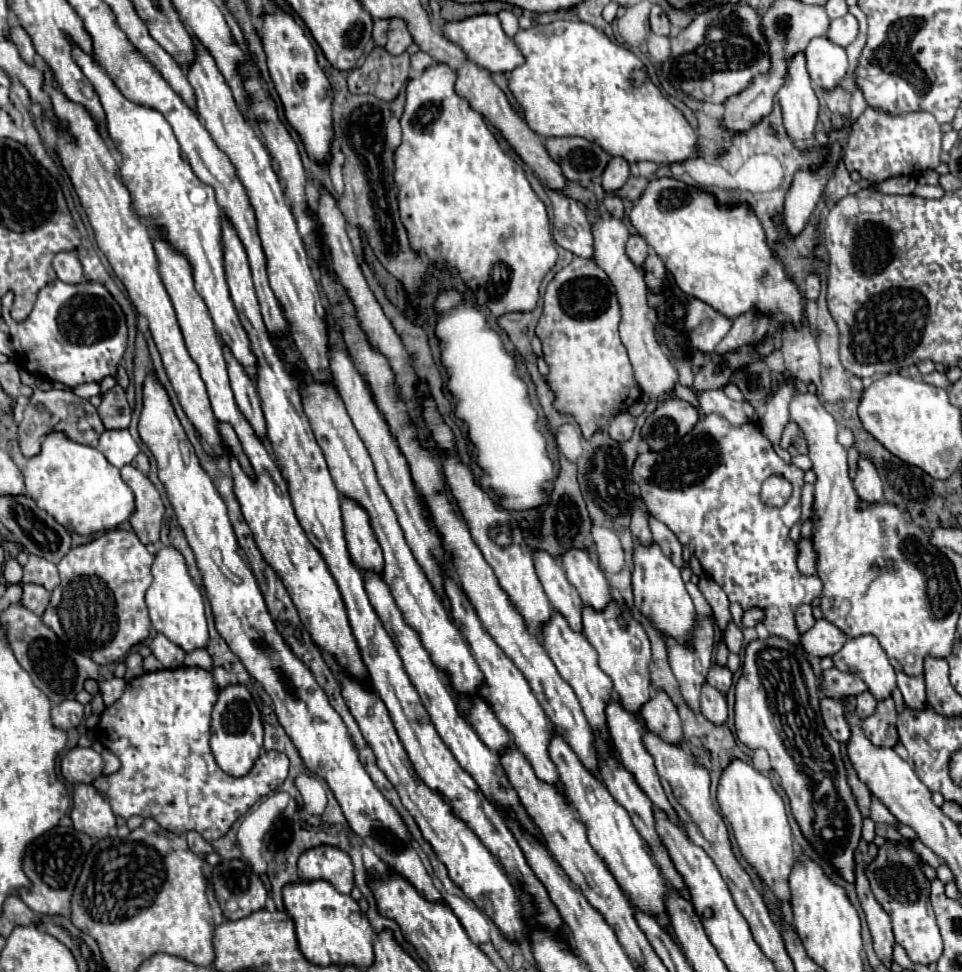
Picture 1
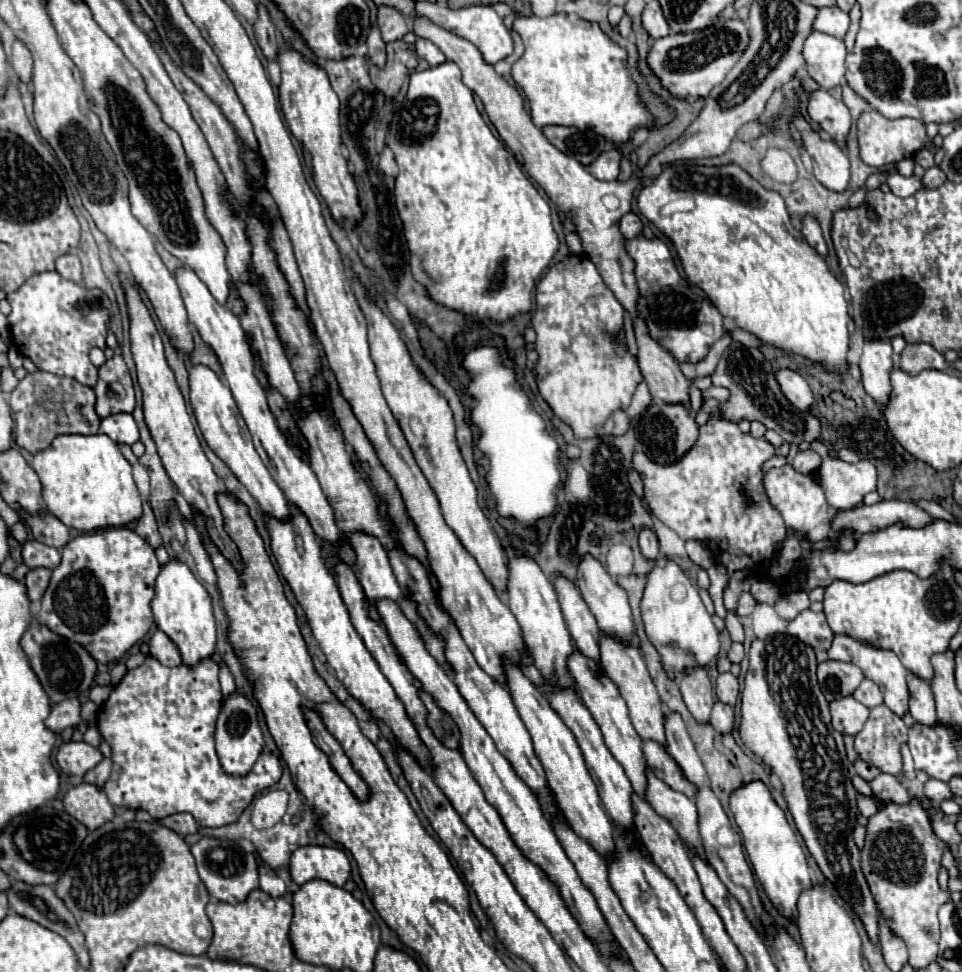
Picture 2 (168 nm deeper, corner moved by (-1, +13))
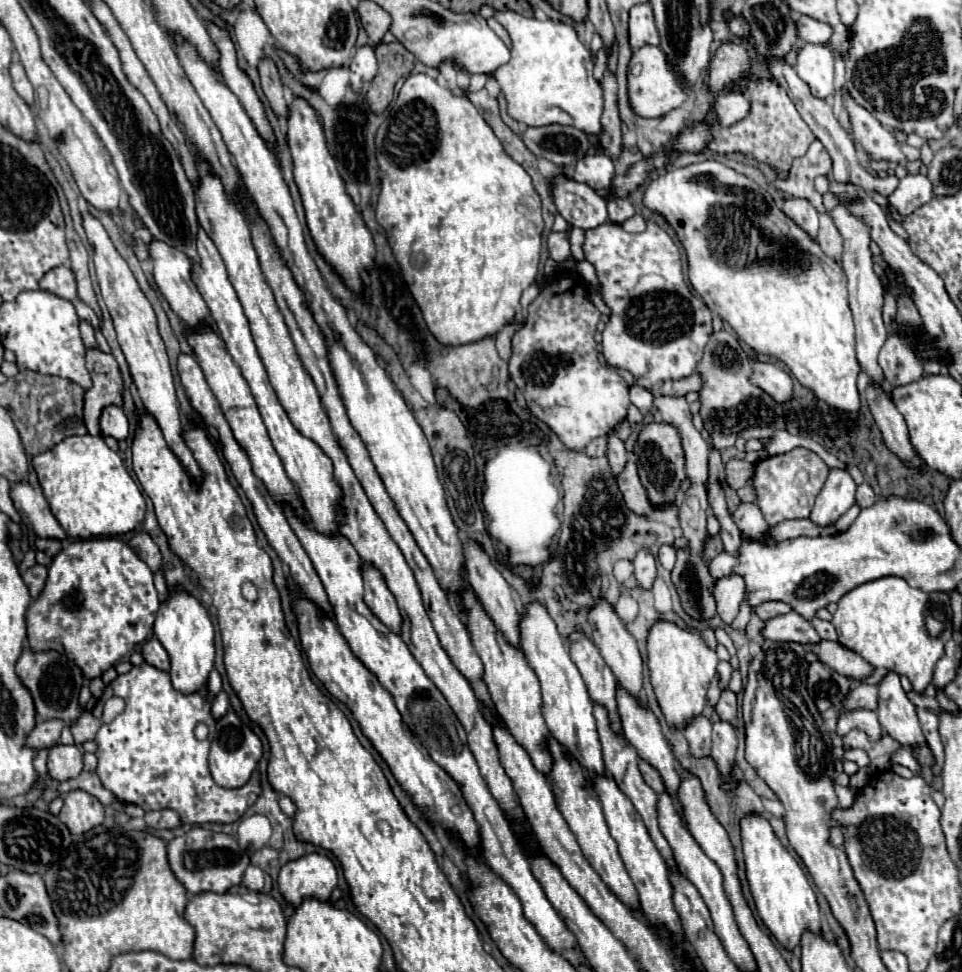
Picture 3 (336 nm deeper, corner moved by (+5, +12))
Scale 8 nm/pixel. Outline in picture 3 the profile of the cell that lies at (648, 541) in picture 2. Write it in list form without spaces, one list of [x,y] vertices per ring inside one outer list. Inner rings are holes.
[[[641,549],[635,559],[633,559],[633,565],[635,565],[635,577],[639,581],[641,587],[645,589],[651,589],[653,581],[655,581],[655,557],[647,551],[647,549]]]

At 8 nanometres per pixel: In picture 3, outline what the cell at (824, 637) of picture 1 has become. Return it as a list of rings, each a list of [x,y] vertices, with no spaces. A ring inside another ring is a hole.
[[[797,611],[769,619],[765,625],[765,637],[773,641],[795,641],[801,645],[821,643],[821,637],[813,629],[811,621],[801,617]]]

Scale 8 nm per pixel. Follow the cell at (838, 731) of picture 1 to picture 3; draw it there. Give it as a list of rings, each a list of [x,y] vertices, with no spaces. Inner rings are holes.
[[[851,709],[837,717],[835,733],[839,737],[849,733],[851,729],[863,729],[871,739],[879,739],[881,735],[881,725],[877,721],[877,715],[875,711],[869,711],[869,709]]]

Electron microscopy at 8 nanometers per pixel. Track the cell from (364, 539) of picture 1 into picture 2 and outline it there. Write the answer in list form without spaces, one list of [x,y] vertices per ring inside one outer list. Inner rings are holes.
[[[361,532],[349,540],[357,552],[357,574],[367,598],[399,602],[403,592],[379,540],[373,536],[363,536]]]

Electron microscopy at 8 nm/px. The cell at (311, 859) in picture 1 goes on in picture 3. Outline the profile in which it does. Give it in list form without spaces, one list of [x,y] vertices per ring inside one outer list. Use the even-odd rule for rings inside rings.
[[[309,853],[285,863],[279,871],[279,891],[291,905],[305,897],[327,901],[337,885],[337,869],[327,855]]]

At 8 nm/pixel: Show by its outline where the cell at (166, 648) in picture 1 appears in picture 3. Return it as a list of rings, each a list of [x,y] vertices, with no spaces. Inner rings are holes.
[[[153,637],[153,639],[149,639],[145,645],[143,645],[143,649],[141,649],[141,653],[143,653],[143,657],[145,657],[145,661],[149,663],[149,665],[153,665],[153,667],[157,667],[157,669],[161,669],[161,671],[169,671],[169,655],[167,655],[167,651],[165,651],[165,647]]]

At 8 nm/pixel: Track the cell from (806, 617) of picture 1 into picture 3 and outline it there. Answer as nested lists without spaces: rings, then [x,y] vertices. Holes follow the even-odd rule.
[[[769,601],[769,603],[761,603],[755,611],[757,611],[757,615],[759,615],[761,619],[767,621],[767,619],[773,619],[773,617],[779,617],[779,615],[789,613],[791,607],[785,605],[783,601]]]

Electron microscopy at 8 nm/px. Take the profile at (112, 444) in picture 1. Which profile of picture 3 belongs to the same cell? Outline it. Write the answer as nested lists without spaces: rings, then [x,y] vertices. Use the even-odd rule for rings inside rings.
[[[105,407],[101,415],[101,435],[103,437],[115,437],[117,441],[127,439],[129,435],[129,421],[121,407]]]

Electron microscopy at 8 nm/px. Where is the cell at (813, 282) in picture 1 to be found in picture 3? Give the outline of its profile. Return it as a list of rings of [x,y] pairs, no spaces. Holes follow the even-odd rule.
[[[787,199],[783,203],[783,213],[793,219],[811,239],[817,239],[819,217],[815,207],[807,199]]]

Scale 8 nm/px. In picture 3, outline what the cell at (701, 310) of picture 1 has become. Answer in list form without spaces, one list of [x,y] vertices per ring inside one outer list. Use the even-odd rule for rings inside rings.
[[[609,221],[585,233],[583,251],[595,265],[603,301],[613,311],[601,341],[607,363],[631,371],[645,389],[695,373],[713,333],[711,311],[685,283],[681,255],[671,237],[655,223],[647,223],[643,233],[627,233]]]

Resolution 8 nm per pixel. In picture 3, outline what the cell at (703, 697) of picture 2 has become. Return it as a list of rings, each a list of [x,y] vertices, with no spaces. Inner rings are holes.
[[[705,715],[693,717],[683,727],[683,733],[689,741],[693,757],[705,757],[711,753],[711,721]]]

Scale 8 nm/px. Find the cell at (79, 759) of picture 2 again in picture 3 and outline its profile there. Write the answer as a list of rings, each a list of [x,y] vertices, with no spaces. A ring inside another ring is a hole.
[[[57,743],[49,749],[47,769],[55,781],[73,779],[83,771],[83,751],[77,745]]]

